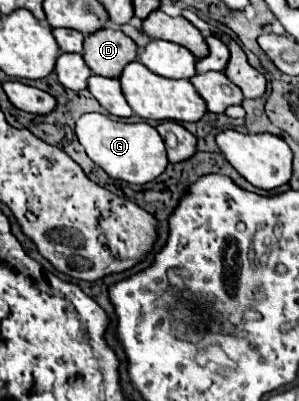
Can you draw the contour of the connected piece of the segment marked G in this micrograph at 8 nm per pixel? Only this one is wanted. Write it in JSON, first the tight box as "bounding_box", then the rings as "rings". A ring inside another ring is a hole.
{"bounding_box":[76,112,168,186],"rings":[[[90,112],[76,120],[76,136],[94,164],[106,170],[110,178],[116,178],[128,184],[142,186],[146,182],[152,182],[168,166],[164,142],[156,132],[156,128],[146,122],[130,124],[130,122],[108,118],[106,114]]]}

